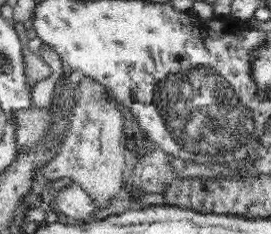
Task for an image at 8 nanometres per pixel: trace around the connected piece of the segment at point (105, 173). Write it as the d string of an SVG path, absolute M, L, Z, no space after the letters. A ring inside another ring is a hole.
M86 80L85 86L79 89L79 100L77 106L73 109L71 122L71 130L64 140L64 149L50 165L44 167L44 177L49 185L52 185L58 179L71 178L88 195L91 210L93 212L102 211L109 208L112 201L120 196L118 191L120 191L121 180L130 163L128 152L122 147L123 117L116 108L116 102L108 101L108 98L105 97L104 88Z

